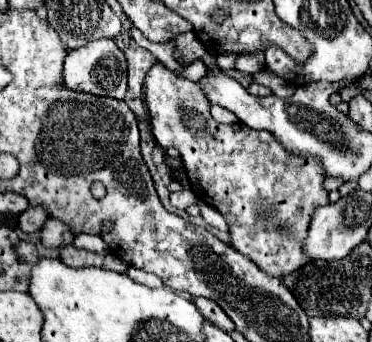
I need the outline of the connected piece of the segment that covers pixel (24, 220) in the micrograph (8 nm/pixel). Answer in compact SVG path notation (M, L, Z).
M41 206L27 208L23 214L19 214L19 228L21 228L21 232L31 234L31 232L41 230L41 226L45 224L45 220L47 220L45 208L41 208Z

